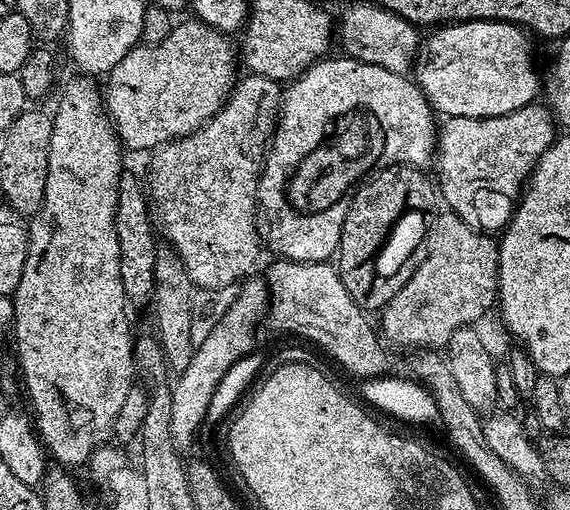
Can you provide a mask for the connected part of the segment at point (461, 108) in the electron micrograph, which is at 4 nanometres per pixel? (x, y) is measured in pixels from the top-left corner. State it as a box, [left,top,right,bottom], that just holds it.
[415,21,543,117]

